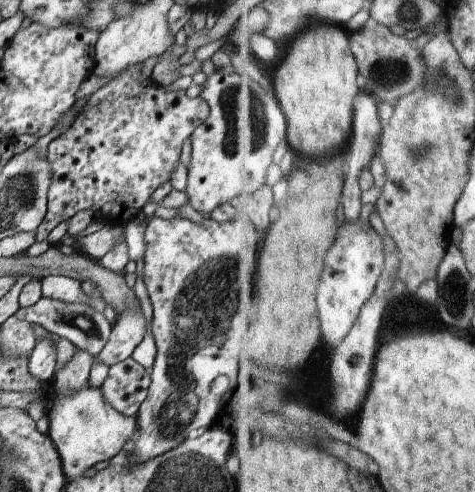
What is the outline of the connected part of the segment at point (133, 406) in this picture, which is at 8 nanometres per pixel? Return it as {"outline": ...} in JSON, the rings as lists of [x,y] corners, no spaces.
{"outline":[[[132,356],[110,366],[101,386],[105,400],[125,416],[136,415],[147,398],[151,375]]]}

